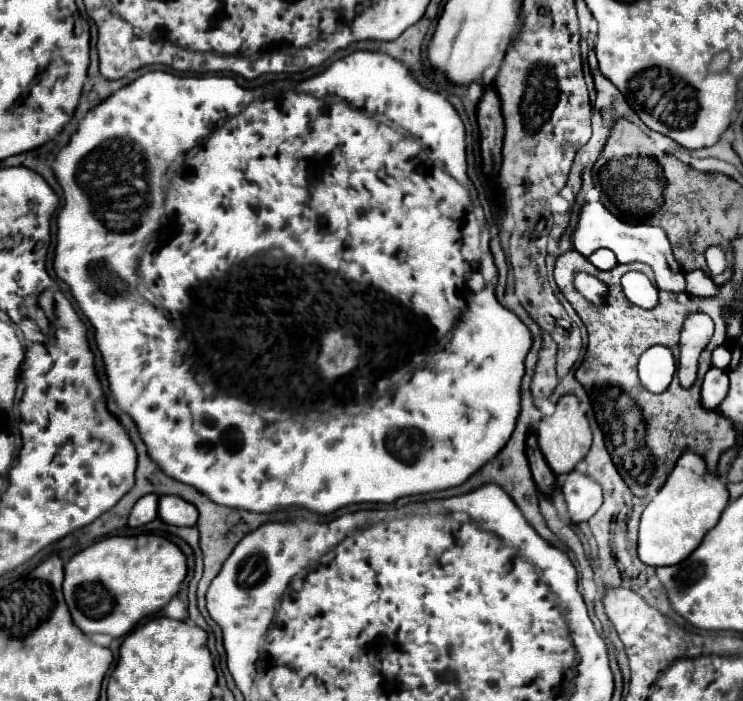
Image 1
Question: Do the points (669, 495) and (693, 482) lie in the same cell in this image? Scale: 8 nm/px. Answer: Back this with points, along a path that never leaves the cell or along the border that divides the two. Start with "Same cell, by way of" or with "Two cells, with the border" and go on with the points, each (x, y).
Same cell, by way of (681, 484)

